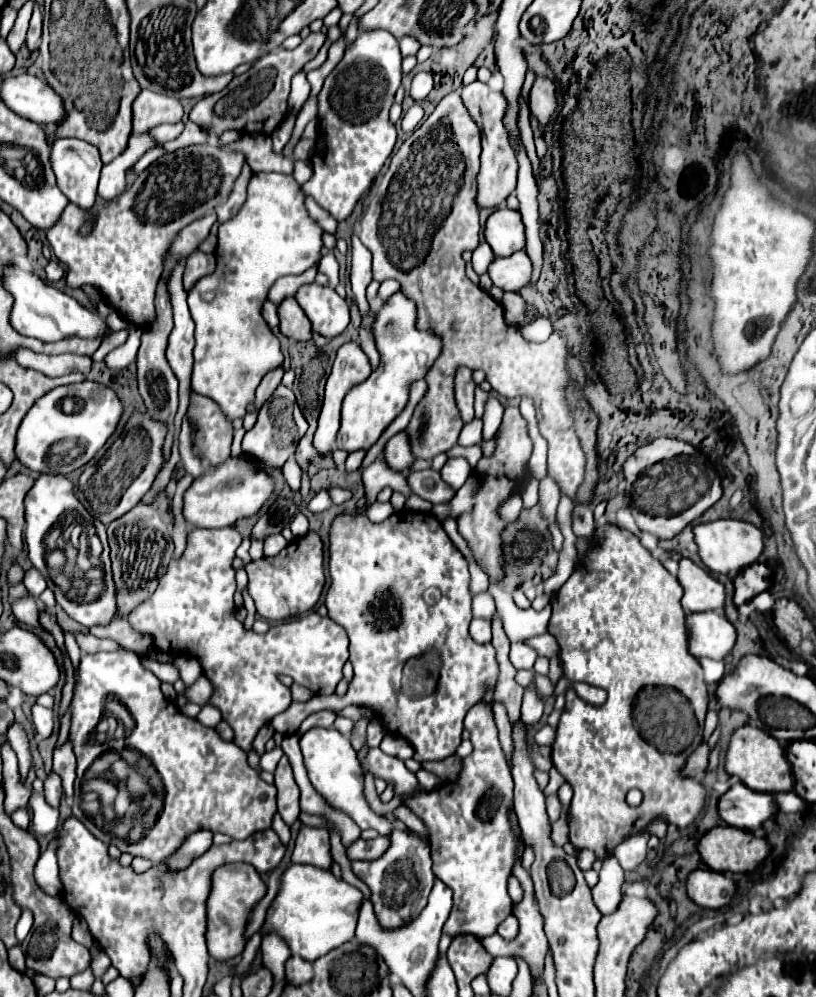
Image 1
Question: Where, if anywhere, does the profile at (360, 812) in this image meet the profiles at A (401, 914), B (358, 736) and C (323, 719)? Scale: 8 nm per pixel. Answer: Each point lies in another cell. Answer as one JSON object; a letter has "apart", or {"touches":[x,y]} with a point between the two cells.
{"A":{"touches":[397,829]},"B":{"touches":[351,744]},"C":{"touches":[315,726]}}

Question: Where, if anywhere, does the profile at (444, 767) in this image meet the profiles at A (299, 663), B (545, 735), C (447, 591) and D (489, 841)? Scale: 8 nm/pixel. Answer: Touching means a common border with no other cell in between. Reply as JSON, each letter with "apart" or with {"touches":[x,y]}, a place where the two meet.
{"A":"apart","B":"apart","C":{"touches":[437,760]},"D":{"touches":[457,775]}}

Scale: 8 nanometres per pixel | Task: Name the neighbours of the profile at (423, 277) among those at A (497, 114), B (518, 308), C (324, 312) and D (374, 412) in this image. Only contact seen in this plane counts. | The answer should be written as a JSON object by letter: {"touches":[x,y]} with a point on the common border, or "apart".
{"A":{"touches":[480,143]},"B":{"touches":[506,318]},"C":"apart","D":{"touches":[424,328]}}

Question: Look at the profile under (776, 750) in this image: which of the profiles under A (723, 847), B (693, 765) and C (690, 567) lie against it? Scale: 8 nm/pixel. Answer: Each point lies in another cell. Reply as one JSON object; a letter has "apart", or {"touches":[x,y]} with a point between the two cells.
{"A":"apart","B":"apart","C":"apart"}

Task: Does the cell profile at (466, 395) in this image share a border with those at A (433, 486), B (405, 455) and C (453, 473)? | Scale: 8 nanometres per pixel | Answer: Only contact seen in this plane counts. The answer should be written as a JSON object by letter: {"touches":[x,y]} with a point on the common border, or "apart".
{"A":"apart","B":"apart","C":"apart"}

